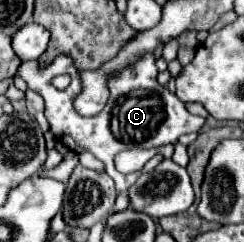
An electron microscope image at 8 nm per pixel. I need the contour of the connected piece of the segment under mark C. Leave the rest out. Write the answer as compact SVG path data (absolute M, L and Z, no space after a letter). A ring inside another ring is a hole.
M141 54L133 64L125 66L119 74L109 78L109 102L105 104L105 110L101 110L101 114L97 114L95 118L85 118L77 114L73 106L75 96L81 92L81 76L69 56L57 56L53 58L53 62L49 62L49 66L41 66L39 60L23 62L19 66L19 76L29 84L31 90L39 92L45 98L45 116L51 124L55 138L77 154L89 150L95 158L99 158L105 164L105 170L113 178L119 192L125 192L141 174L151 172L163 158L155 154L143 166L143 170L133 174L121 174L113 164L117 152L173 144L181 134L199 132L205 124L205 118L189 114L185 110L185 104L173 92L169 92L165 86L157 82L157 66L153 54ZM59 74L67 74L71 78L71 84L65 90L57 90L55 86L49 84L51 78Z

